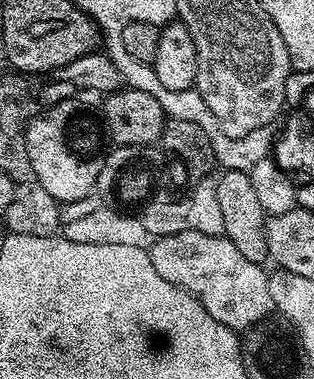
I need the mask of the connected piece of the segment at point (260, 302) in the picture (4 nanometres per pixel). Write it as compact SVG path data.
M188 227L184 232L153 239L148 248L148 257L150 262L154 262L154 270L158 270L158 274L162 274L166 282L174 282L174 286L195 296L200 305L210 314L210 318L222 322L228 328L247 330L261 323L267 317L264 316L267 312L273 311L268 272L261 265L247 260L234 247L234 242L230 242L225 235L211 236Z

